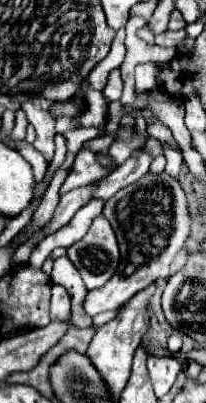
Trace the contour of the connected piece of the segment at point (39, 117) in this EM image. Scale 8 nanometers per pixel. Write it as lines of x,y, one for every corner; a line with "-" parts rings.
35,97
35,99
25,101
21,107
27,113
29,123
37,131
37,141
33,143
33,147
45,157
47,163
51,163
53,137
55,137
55,117
51,113
51,101
43,99
43,97

